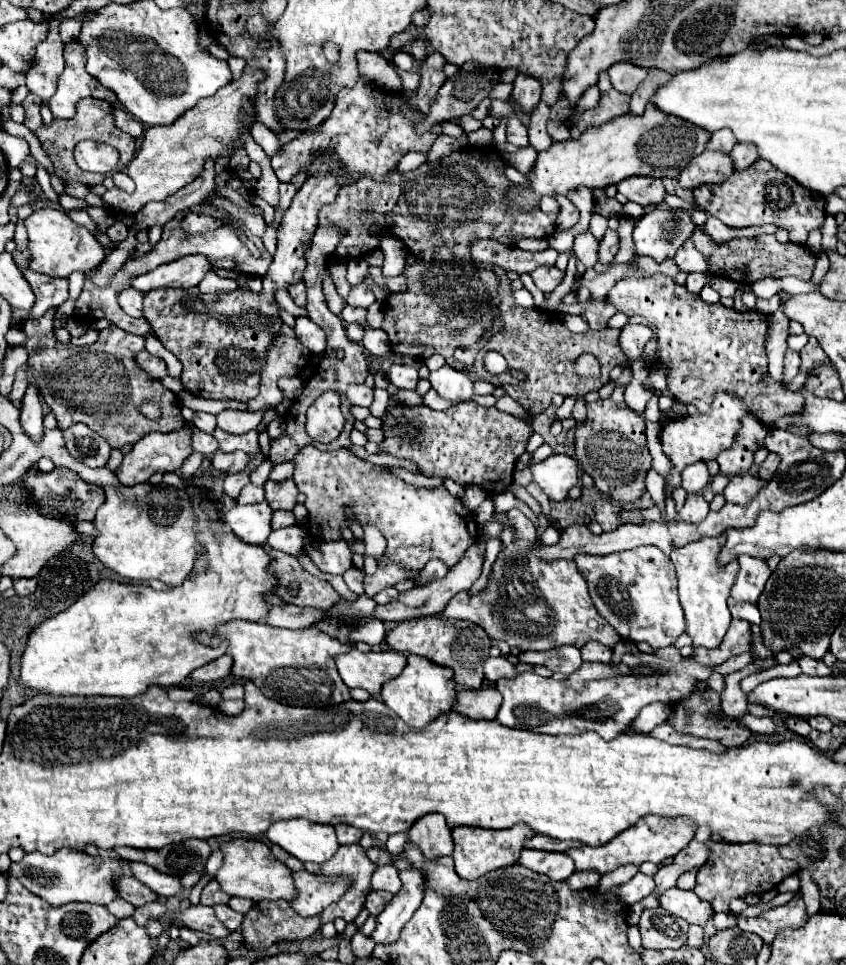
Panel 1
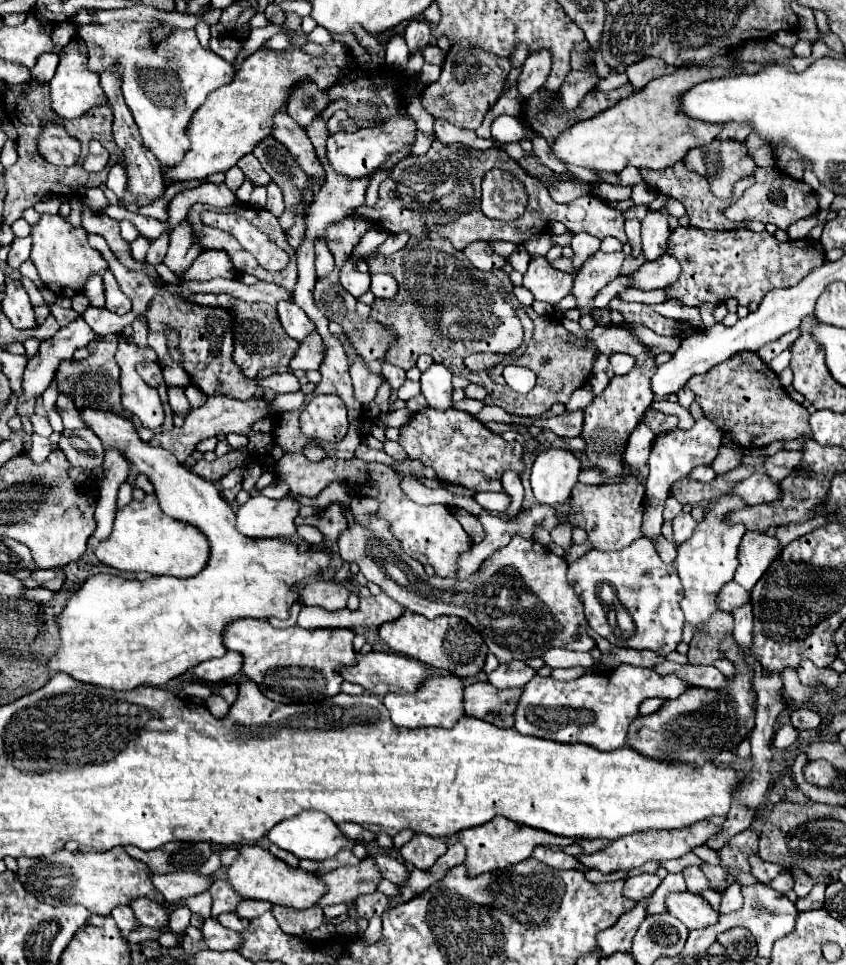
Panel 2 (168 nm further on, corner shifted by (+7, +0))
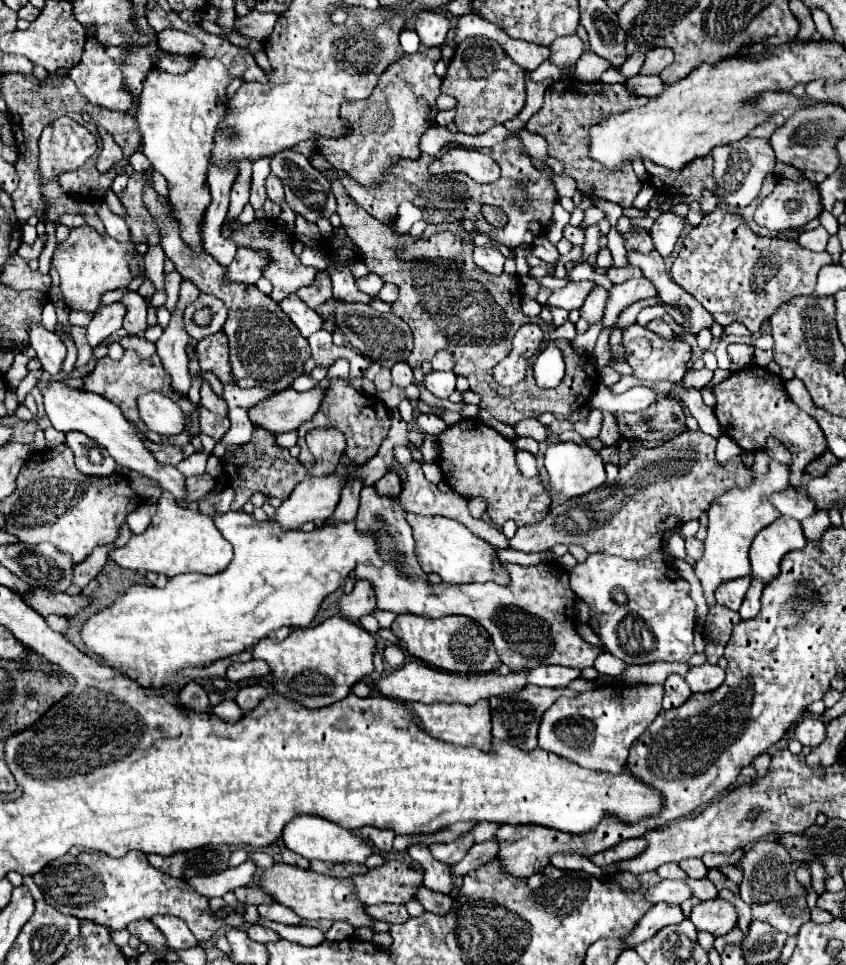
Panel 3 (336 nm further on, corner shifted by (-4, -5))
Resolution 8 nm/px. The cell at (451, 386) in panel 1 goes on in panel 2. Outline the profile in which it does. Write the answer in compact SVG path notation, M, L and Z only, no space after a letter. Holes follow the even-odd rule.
M432 364L422 372L422 394L430 408L448 410L452 406L452 372L442 364Z

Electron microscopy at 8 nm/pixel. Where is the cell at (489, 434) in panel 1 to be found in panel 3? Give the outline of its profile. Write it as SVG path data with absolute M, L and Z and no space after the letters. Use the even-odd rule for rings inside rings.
M465 419L447 427L439 435L439 443L439 465L445 483L463 497L483 497L493 525L501 527L505 521L513 519L517 527L523 527L545 519L551 509L551 493L543 487L539 477L527 479L521 475L515 465L515 447L509 439L479 419Z

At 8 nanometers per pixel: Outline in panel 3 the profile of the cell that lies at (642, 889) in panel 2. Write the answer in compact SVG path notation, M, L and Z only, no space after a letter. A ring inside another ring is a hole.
M665 879L659 885L655 885L653 889L649 889L645 893L645 899L649 899L649 903L673 903L673 905L681 905L685 899L689 899L693 893L687 887L687 883L683 881L673 881L673 879Z

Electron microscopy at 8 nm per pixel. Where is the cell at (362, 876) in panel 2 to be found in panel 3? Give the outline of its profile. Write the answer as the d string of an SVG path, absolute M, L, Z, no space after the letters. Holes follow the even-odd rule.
M387 861L383 867L367 871L365 875L353 877L357 895L363 905L377 905L377 903L407 903L415 899L417 889L423 885L423 875L401 861Z

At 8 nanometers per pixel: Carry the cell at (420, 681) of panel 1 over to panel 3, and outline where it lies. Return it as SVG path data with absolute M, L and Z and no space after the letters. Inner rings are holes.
M483 699L475 705L463 705L463 703L409 703L413 711L417 711L421 727L443 741L449 741L453 745L473 745L481 751L489 751L493 737L491 737L491 713L489 713L489 701Z

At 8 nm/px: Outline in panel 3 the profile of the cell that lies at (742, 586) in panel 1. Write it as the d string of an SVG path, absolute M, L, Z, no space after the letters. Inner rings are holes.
M779 517L769 527L761 529L749 549L753 575L769 583L779 573L779 563L785 553L803 549L807 543L801 523L791 517Z

